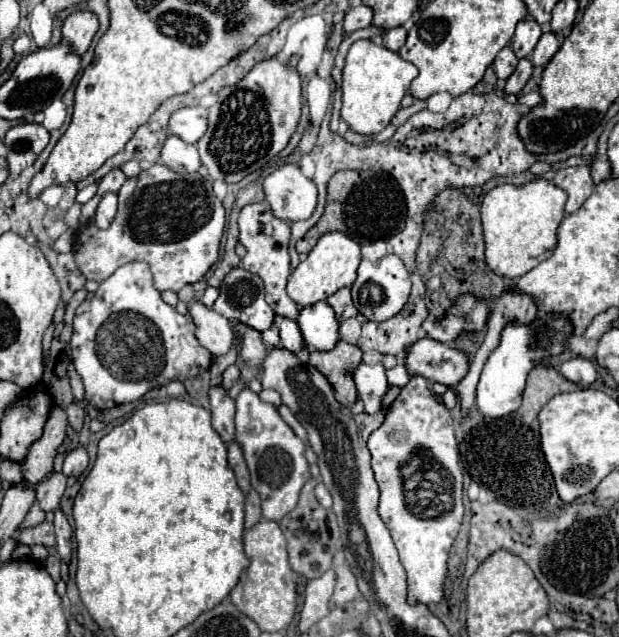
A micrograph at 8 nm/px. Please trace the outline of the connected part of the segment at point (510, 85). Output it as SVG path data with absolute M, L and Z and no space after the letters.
M519 59L517 69L513 71L513 75L505 83L505 93L515 93L517 95L523 89L523 85L527 83L527 79L531 77L531 73L533 73L531 61L529 59Z

